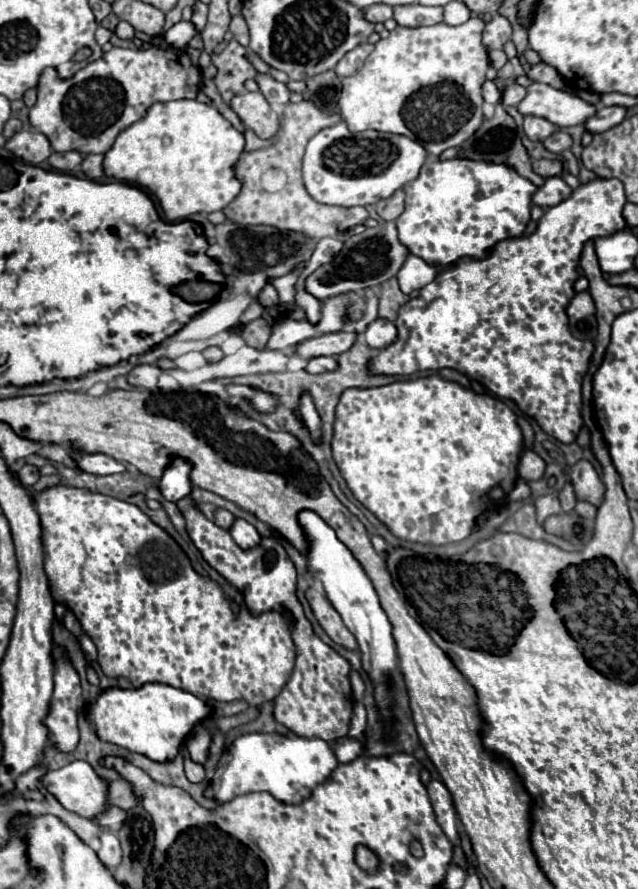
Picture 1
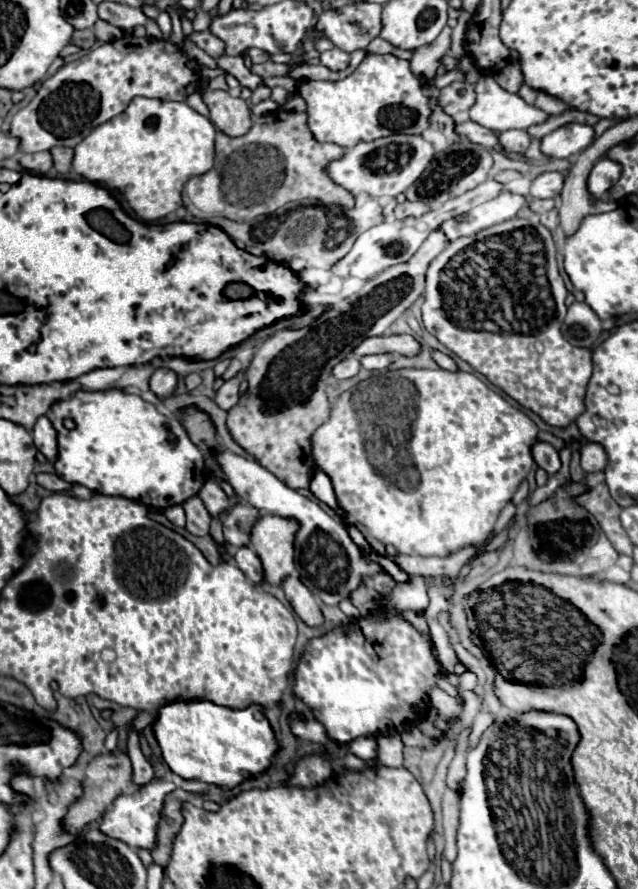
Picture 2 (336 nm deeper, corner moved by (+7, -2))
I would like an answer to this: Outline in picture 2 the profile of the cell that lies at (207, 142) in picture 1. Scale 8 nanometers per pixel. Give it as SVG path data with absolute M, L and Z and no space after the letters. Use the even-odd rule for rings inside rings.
M136 97L130 101L124 113L94 127L76 147L72 159L72 171L80 173L92 183L100 183L106 189L116 189L144 221L158 221L164 215L182 207L182 187L194 175L204 175L214 165L214 123L196 113L186 103L160 101L148 97Z

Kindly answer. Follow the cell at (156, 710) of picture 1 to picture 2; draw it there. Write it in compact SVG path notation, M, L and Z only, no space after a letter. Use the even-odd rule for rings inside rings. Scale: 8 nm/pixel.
M178 701L158 711L158 719L154 721L154 735L162 747L164 763L176 775L184 779L198 779L210 785L218 785L222 789L234 789L250 777L260 777L270 767L272 757L280 749L274 729L264 717L260 705L252 705L246 709L230 709L214 705L210 701Z

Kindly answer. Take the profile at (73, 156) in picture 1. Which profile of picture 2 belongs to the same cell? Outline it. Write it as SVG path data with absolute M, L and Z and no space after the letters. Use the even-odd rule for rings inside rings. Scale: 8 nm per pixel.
M40 151L40 153L30 153L30 155L22 155L20 157L20 165L26 171L34 171L38 175L46 175L52 169L52 155L48 151Z

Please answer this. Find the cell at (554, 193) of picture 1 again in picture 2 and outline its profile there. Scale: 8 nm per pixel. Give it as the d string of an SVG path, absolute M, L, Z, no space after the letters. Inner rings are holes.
M542 173L532 181L530 195L538 199L552 199L558 197L564 187L564 175L562 173Z

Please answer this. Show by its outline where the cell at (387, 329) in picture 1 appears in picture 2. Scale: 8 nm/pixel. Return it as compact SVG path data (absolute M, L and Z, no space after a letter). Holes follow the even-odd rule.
M384 353L384 355L368 355L368 357L362 357L360 363L368 371L380 371L380 369L386 369L392 363L392 355L390 353Z

